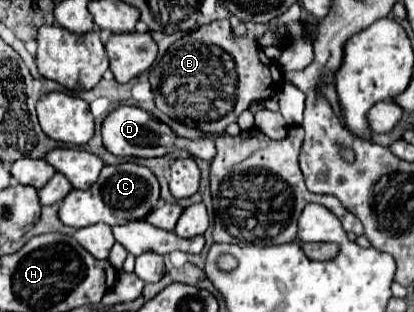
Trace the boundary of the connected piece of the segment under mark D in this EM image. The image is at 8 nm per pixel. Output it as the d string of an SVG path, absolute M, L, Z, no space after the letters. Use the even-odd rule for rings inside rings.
M119 106L103 122L103 144L115 156L137 156L137 158L157 158L177 150L187 150L191 156L201 160L213 160L215 142L209 140L189 140L175 134L165 122L155 118L151 112L145 112L135 106Z

